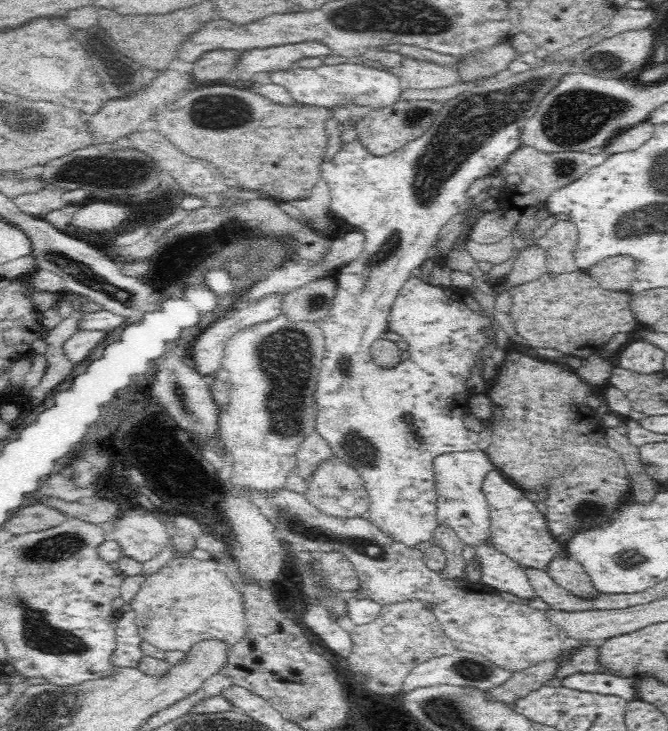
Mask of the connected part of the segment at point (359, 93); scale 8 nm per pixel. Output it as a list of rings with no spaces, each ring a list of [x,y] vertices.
[[[355,61],[349,64],[338,66],[322,65],[318,68],[300,68],[295,65],[293,68],[270,72],[268,74],[270,84],[283,86],[290,92],[300,104],[306,106],[320,106],[324,110],[333,106],[377,106],[379,103],[388,105],[396,102],[404,87],[403,82],[395,71],[386,74],[376,69],[368,68],[357,64]]]

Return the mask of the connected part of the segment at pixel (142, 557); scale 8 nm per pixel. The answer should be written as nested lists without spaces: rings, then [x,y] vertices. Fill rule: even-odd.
[[[136,510],[112,522],[109,536],[116,540],[122,557],[136,564],[153,560],[168,548],[170,535],[157,514]]]

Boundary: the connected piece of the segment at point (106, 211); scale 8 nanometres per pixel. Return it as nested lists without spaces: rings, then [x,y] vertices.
[[[92,202],[86,206],[78,207],[74,214],[74,226],[88,228],[88,230],[104,230],[110,232],[120,228],[123,221],[132,214],[125,205],[114,202]]]

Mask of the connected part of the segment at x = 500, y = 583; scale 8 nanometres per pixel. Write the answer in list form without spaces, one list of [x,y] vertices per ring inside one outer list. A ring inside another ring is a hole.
[[[491,546],[479,547],[476,555],[481,565],[481,582],[505,596],[531,597],[535,594],[528,584],[526,572]]]

